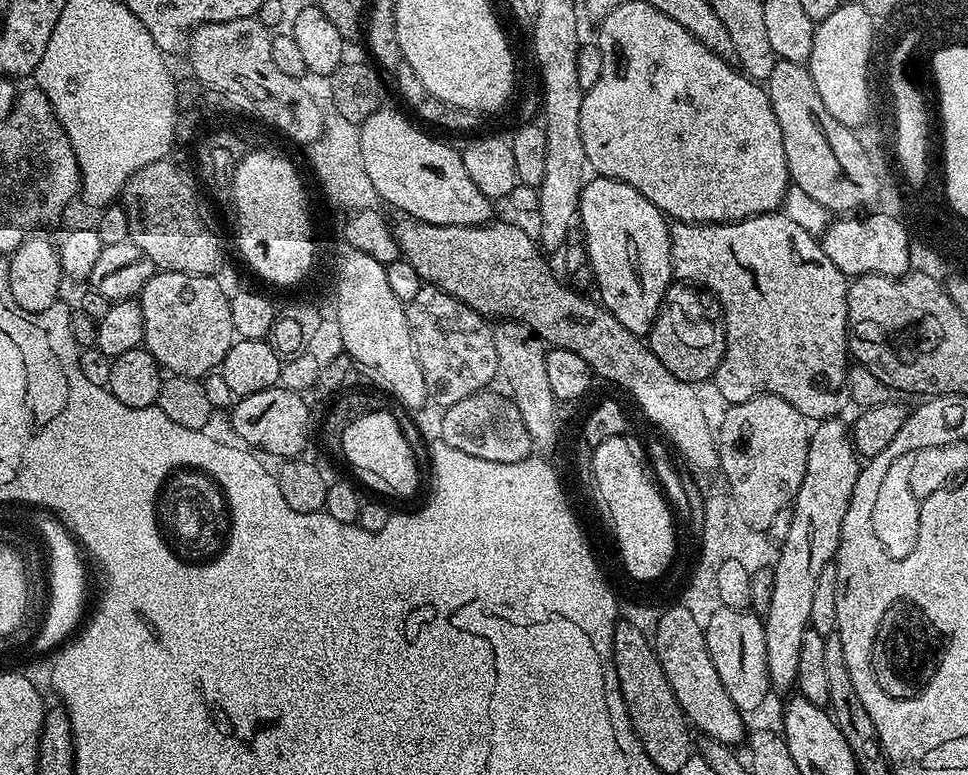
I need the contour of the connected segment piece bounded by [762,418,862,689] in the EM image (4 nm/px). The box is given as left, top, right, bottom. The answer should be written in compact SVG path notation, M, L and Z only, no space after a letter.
M829 418L819 421L811 429L810 439L808 441L808 457L806 458L806 474L802 478L802 486L798 490L796 499L792 501L790 507L792 510L792 521L790 522L790 534L786 534L786 542L779 545L778 552L780 557L774 563L774 598L770 601L770 610L762 617L764 622L764 633L766 634L766 662L768 663L768 682L773 689L789 688L791 689L796 683L796 675L798 674L798 650L802 646L802 634L809 628L808 619L810 618L810 605L814 602L814 585L818 583L818 574L822 574L822 566L833 563L836 551L838 550L838 542L842 534L842 518L846 518L846 506L850 506L850 494L854 490L854 482L858 478L861 461L856 455L855 448L852 447L852 437L850 428L847 423L843 424L840 418Z

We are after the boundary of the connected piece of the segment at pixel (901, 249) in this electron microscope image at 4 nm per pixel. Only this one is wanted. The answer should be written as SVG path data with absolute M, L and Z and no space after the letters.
M877 210L873 216L864 215L868 214L852 214L829 223L824 235L819 237L826 258L830 258L830 262L834 262L834 266L849 278L908 275L913 267L914 251L905 226L896 222L896 216L883 210Z

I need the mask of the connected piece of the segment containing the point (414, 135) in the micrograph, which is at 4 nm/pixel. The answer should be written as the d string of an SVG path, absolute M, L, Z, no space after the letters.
M381 106L374 114L370 114L370 118L366 118L364 123L359 125L362 162L365 163L366 173L369 174L379 199L384 204L388 203L390 207L404 212L400 214L405 217L421 220L423 224L474 226L489 223L493 219L493 201L484 196L482 190L474 186L470 174L466 174L463 155L457 149L455 152L450 145L427 136L423 132L425 131L423 127L417 126L403 111L401 112Z

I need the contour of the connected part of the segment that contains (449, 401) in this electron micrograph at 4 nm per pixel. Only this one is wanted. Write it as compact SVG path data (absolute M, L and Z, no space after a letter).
M425 284L422 290L418 290L416 297L410 298L406 311L410 338L414 342L414 354L418 358L418 366L422 366L428 398L433 405L440 404L441 409L454 406L454 402L462 402L462 398L470 394L485 391L491 385L488 383L497 379L499 364L492 345L493 325L485 317L473 312L470 306L466 306L466 302L446 294L433 284Z

